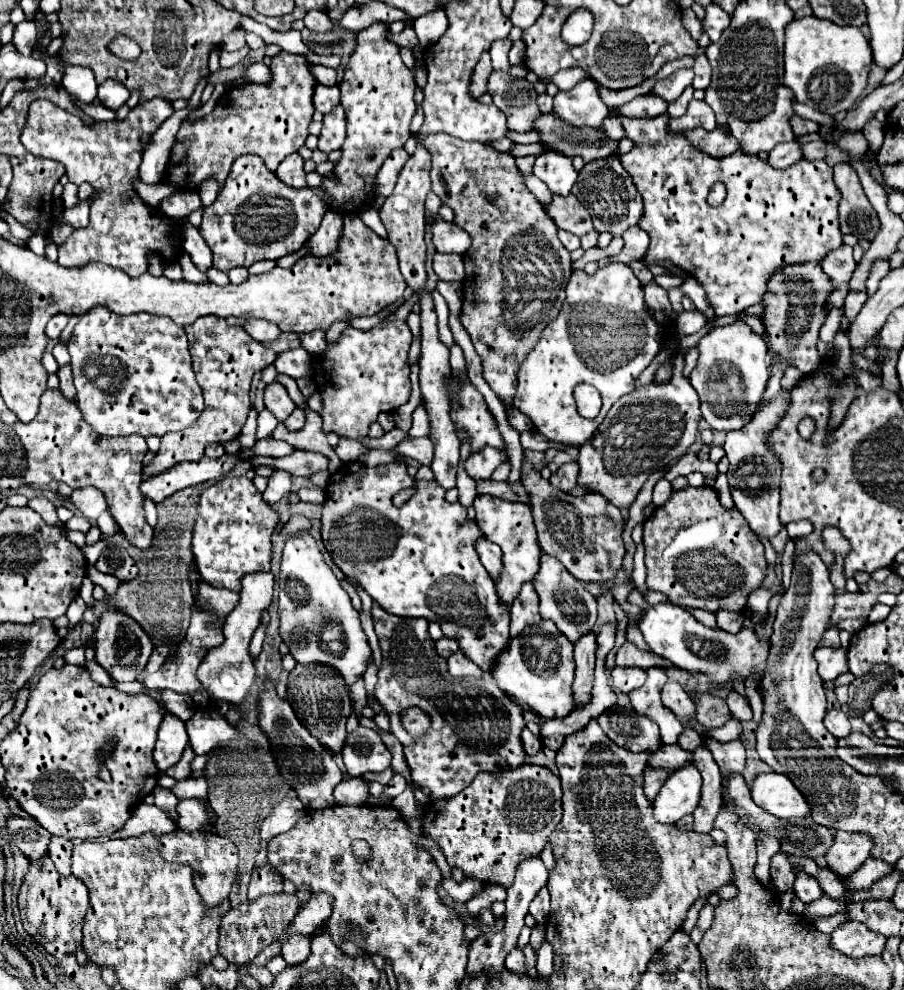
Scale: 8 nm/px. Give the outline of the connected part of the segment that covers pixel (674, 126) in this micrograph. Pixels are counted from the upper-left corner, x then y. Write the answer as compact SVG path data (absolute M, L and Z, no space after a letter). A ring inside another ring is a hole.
M691 100L687 114L681 116L681 118L673 118L673 120L669 122L669 130L675 130L675 132L677 132L677 130L685 132L685 130L697 128L697 126L701 126L701 128L705 128L705 130L713 130L713 128L717 126L713 110L711 110L709 104L703 102L703 100Z

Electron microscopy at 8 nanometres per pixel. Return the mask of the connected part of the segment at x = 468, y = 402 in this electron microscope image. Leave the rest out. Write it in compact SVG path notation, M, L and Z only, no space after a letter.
M451 376L451 388L451 416L457 428L467 428L467 432L471 434L471 452L481 450L485 444L505 450L497 422L475 386L465 380L465 386L459 390Z

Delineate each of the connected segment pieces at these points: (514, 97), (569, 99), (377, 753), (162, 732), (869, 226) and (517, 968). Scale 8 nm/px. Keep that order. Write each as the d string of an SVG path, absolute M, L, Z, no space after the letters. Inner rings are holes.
M493 72L487 82L487 92L493 96L493 104L501 112L505 112L509 130L521 132L521 134L533 130L533 124L541 114L541 110L537 106L537 92L535 92L533 84L529 84L525 78L513 78L509 72Z
M585 78L575 88L567 92L557 92L553 114L577 128L581 126L599 128L603 120L609 116L609 108L599 98L595 80Z
M359 726L347 736L343 746L343 762L349 774L363 776L367 772L383 772L391 766L391 752L375 730Z
M166 712L158 730L155 744L155 764L159 772L165 772L169 766L177 764L187 746L189 738L185 723L176 715Z
M835 164L833 178L837 190L841 192L839 200L841 232L871 242L877 236L879 224L873 206L869 204L865 192L861 192L857 172L851 168L851 164Z
M515 948L513 952L509 952L507 960L505 960L505 966L517 974L525 974L525 964L523 964L523 952L519 948Z

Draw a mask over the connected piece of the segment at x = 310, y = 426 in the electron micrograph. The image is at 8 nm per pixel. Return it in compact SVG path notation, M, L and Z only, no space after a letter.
M307 410L307 424L305 424L303 430L291 432L285 428L283 423L278 423L272 437L276 440L289 442L297 450L313 450L313 452L319 452L319 454L327 456L331 460L331 464L329 464L331 474L337 472L337 468L343 464L337 458L337 454L333 452L333 448L329 446L329 442L327 442L327 436L323 432L321 416L317 416L313 410Z

